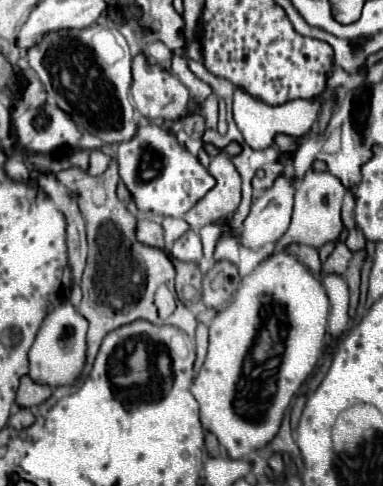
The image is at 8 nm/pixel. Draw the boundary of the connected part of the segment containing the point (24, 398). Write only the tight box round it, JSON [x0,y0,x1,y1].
[16,376,52,408]

